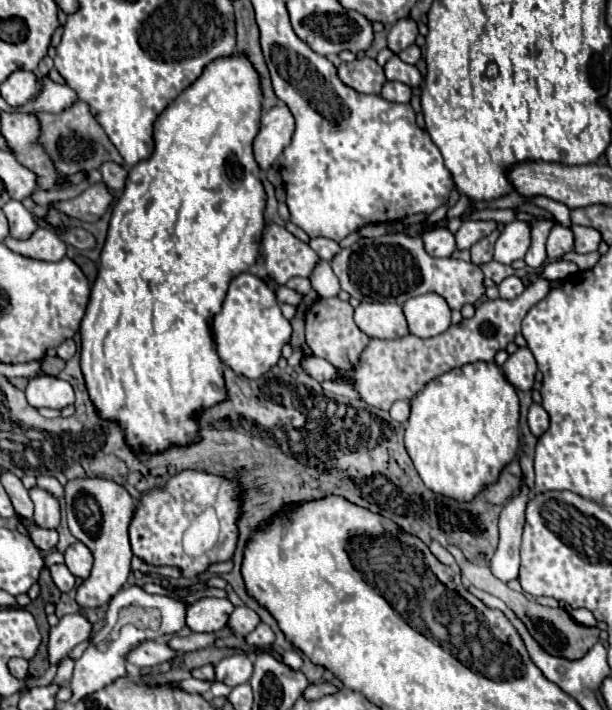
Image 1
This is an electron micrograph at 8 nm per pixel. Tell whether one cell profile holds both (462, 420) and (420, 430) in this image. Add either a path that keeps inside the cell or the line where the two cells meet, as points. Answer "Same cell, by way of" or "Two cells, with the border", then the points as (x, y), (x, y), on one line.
Same cell, by way of (450, 421)

